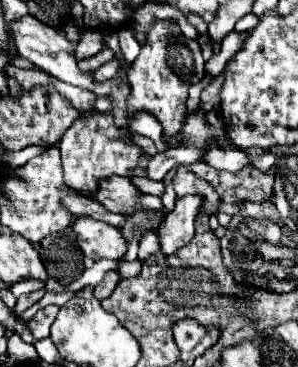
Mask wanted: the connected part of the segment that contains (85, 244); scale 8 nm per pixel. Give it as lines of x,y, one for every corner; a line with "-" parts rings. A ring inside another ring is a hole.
82,216
76,218
72,230
76,234
76,240
84,256
92,260
102,260
102,258
118,260
126,252
126,240
122,232
114,226
106,226
104,222

